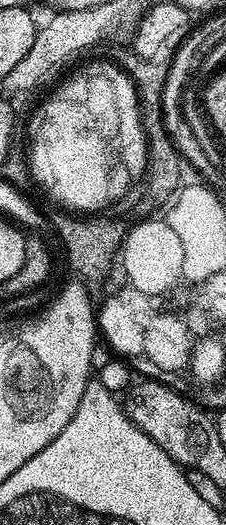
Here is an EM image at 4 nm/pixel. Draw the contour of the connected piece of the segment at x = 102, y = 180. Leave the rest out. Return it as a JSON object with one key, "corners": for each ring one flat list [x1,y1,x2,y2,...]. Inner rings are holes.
{"corners":[[111,60,92,61,88,65,85,73,76,73,65,85,60,85,36,110,32,113,32,118,28,121,28,151,26,150,27,162,31,168,31,176,34,181,41,185,54,200,60,205,65,205,65,210,81,209,81,214,96,215,99,209,108,209,115,201,120,201,132,189,132,184,136,180,145,176,148,168,148,141,144,137,144,125,140,122,140,100,136,97,134,83,119,65]]}

